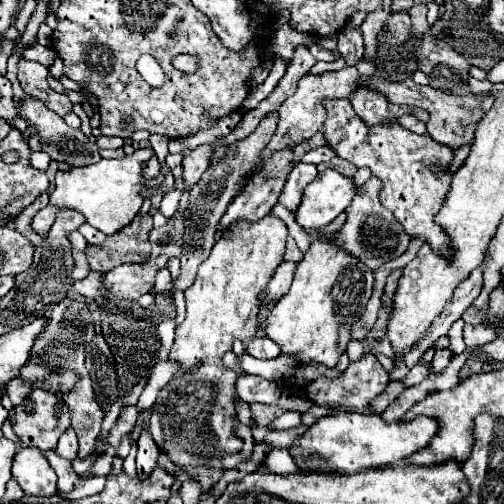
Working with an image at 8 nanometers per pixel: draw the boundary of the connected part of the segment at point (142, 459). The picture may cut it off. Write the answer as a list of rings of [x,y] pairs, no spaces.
[[[144,430],[138,438],[138,454],[136,454],[136,470],[138,470],[138,478],[144,480],[148,478],[158,462],[158,448],[150,436],[148,430]]]

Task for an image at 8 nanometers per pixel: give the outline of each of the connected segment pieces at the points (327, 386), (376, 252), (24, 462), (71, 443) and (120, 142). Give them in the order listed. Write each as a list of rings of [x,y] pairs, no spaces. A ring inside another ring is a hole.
[[[364,354],[358,362],[350,362],[350,366],[346,368],[346,372],[340,378],[334,378],[334,380],[318,378],[316,382],[310,382],[306,386],[306,394],[318,406],[330,406],[334,410],[338,410],[338,408],[366,410],[368,404],[376,396],[380,396],[380,392],[386,386],[388,386],[388,372],[382,368],[382,364],[372,354]]]
[[[372,176],[358,190],[352,204],[346,208],[344,226],[340,228],[340,232],[336,232],[338,236],[334,236],[330,240],[332,244],[346,250],[348,254],[354,254],[354,258],[364,262],[372,272],[376,272],[386,262],[398,258],[400,254],[404,254],[408,248],[408,242],[410,242],[410,234],[406,234],[406,230],[402,230],[402,224],[394,218],[394,214],[390,214],[390,210],[386,210],[380,204],[380,200],[378,200],[380,188],[382,188],[382,182],[376,176]]]
[[[38,448],[16,452],[12,476],[28,496],[52,496],[56,492],[56,474]]]
[[[68,428],[62,438],[58,440],[58,446],[56,446],[56,454],[66,458],[66,460],[74,460],[76,454],[78,454],[78,440],[76,440],[76,434],[72,428]]]
[[[99,136],[95,143],[99,149],[116,149],[124,145],[124,140],[120,137]]]

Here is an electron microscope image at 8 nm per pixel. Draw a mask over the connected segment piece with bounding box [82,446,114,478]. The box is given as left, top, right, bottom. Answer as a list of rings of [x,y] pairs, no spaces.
[[[110,446],[107,452],[103,455],[100,455],[95,461],[92,468],[85,474],[82,475],[83,478],[89,478],[92,476],[104,476],[111,472],[112,462],[114,459],[114,448]]]

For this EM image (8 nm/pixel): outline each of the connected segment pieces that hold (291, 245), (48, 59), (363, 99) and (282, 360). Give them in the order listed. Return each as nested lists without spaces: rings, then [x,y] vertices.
[[[288,236],[288,240],[286,240],[286,254],[284,254],[284,260],[288,260],[288,262],[300,262],[302,258],[304,258],[304,254],[302,254],[300,248],[296,246],[294,238]]]
[[[36,43],[24,50],[23,57],[28,60],[39,61],[43,66],[49,68],[54,62],[55,55],[56,52],[54,52],[52,46]]]
[[[360,86],[358,90],[354,90],[354,94],[350,94],[350,104],[354,108],[354,112],[368,124],[382,124],[390,112],[388,112],[388,100],[382,94],[376,94],[378,90],[370,90],[366,86]]]
[[[242,354],[238,358],[246,374],[256,374],[266,380],[280,380],[284,376],[294,376],[294,372],[300,372],[296,360],[291,361],[286,356],[278,356],[276,360],[256,360],[250,354]]]

